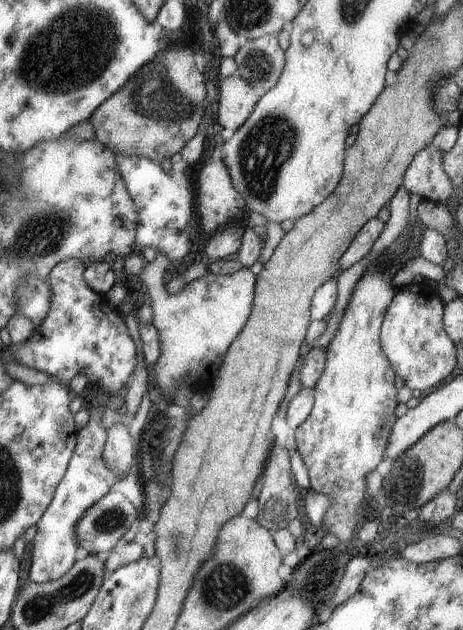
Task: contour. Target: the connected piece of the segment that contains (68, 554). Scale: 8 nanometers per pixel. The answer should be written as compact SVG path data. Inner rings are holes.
M109 404L106 408L101 406L89 409L93 412L87 425L77 433L76 445L67 470L57 485L45 514L37 521L28 576L31 582L46 583L61 578L75 564L75 552L79 547L75 537L75 523L85 510L110 492L115 482L127 477L114 473L102 458L107 433L105 426L101 424L101 417L108 408Z

